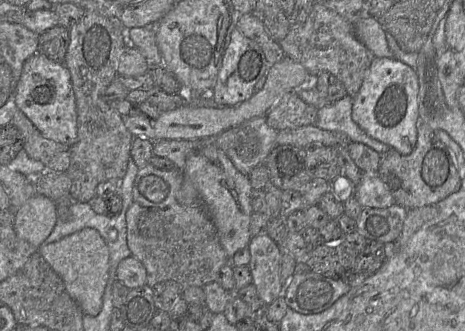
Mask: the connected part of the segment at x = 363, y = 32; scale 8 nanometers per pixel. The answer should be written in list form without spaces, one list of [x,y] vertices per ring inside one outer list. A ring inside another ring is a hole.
[[[375,17],[361,19],[354,24],[354,32],[376,58],[394,58],[389,48],[386,31]]]

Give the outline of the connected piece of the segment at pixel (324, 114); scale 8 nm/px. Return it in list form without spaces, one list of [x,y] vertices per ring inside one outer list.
[[[346,95],[340,100],[328,103],[318,110],[315,125],[321,129],[344,134],[349,142],[363,143],[380,155],[387,153],[390,147],[362,130],[352,118],[354,98]]]

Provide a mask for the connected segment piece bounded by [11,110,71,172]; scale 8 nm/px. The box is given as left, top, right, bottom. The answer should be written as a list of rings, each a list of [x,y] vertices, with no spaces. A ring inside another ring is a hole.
[[[17,110],[11,122],[23,137],[23,149],[30,158],[43,163],[47,171],[67,171],[71,161],[71,147],[45,138],[28,117]]]

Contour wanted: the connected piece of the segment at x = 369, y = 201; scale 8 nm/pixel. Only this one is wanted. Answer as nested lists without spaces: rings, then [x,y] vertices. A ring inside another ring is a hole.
[[[363,172],[353,195],[363,208],[388,208],[395,204],[394,197],[378,172]]]

